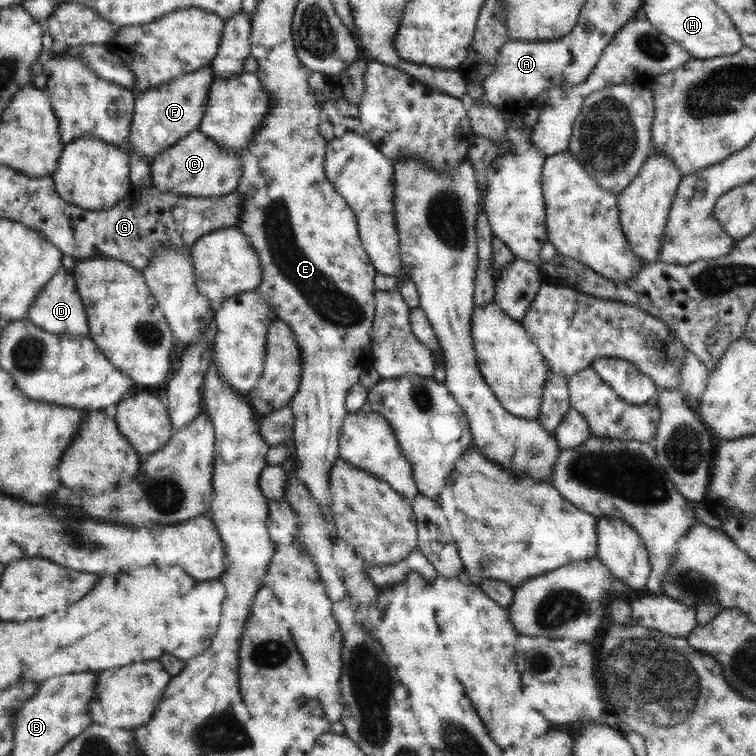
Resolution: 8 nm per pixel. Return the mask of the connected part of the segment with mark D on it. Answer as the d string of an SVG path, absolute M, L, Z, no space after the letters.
M62 265L34 299L32 306L28 309L27 318L46 332L64 335L71 339L86 337L90 332L88 315L82 299L78 296L74 278L70 270L64 269Z

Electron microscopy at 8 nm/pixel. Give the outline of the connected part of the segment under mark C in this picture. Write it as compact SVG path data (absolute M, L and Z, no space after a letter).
M198 129L180 138L166 150L161 150L151 162L152 186L160 192L170 192L182 196L219 197L237 189L242 178L240 155L218 146L209 136Z

